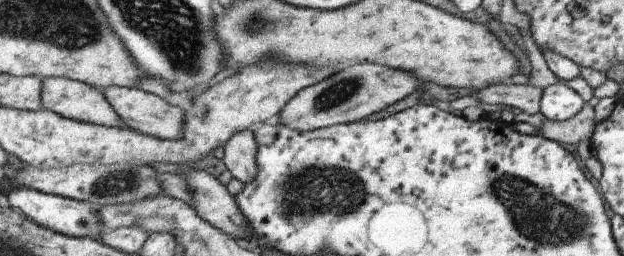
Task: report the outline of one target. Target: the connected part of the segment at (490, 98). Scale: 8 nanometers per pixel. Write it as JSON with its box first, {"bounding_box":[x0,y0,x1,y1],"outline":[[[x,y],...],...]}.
{"bounding_box":[474,83,542,115],"outline":[[[497,83],[486,85],[474,94],[474,97],[488,105],[506,105],[515,107],[525,115],[535,115],[539,112],[539,98],[542,89],[526,86],[525,84],[512,85]]]}

